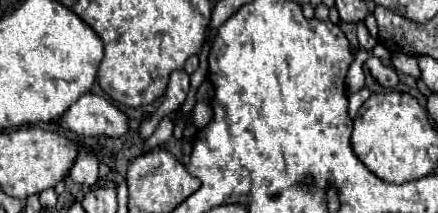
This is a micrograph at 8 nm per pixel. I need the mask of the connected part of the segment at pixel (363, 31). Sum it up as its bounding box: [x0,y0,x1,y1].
[356,21,378,51]

